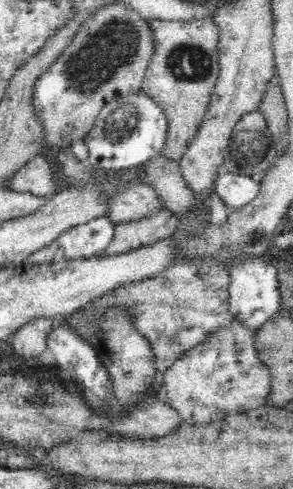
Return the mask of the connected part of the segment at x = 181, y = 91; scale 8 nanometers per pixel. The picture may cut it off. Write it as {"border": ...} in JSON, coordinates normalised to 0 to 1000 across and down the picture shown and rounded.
{"border":[[[724,37],[594,43],[509,39],[526,115],[481,176],[536,209],[573,243],[573,274],[546,315],[611,329],[696,249],[713,209],[747,155],[744,51]]]}

